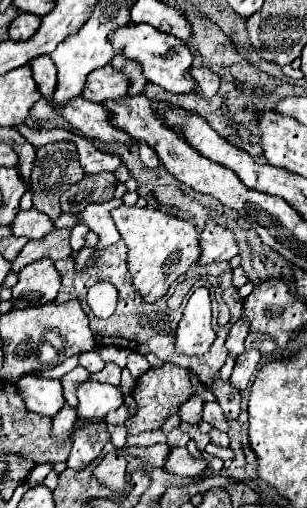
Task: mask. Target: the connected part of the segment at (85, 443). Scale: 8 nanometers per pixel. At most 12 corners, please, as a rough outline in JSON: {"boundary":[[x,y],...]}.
{"boundary":[[106,422],[78,424],[68,468],[86,468],[102,452]]}

